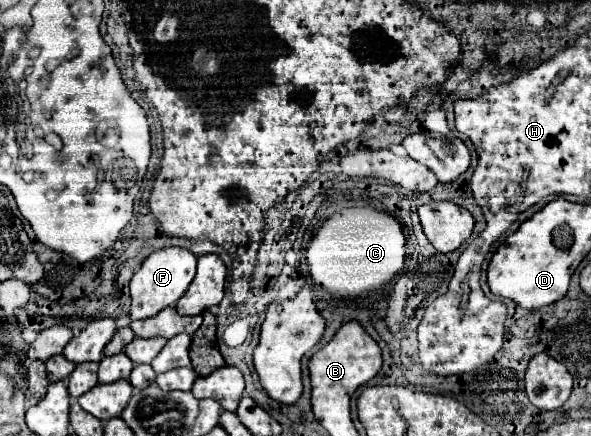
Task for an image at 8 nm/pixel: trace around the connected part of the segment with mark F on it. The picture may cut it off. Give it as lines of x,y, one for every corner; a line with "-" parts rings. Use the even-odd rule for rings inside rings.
173,246
173,248
161,248
151,252
143,260
141,268
135,272
129,284
131,286
131,320
151,318
163,308
175,306
175,302
185,294
191,280
195,278
195,266
197,266
197,258
185,248

